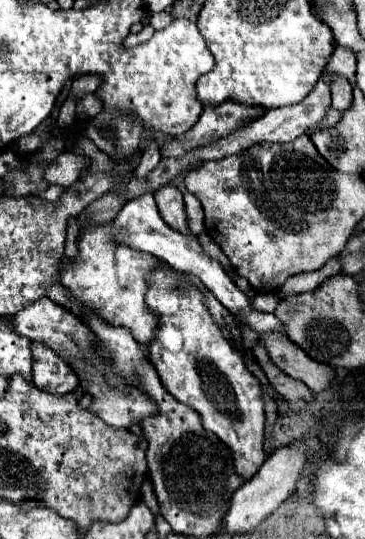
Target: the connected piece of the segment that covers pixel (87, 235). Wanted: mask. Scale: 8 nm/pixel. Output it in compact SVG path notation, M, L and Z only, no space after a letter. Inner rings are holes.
M109 224L85 230L77 238L77 246L79 246L79 260L63 272L61 284L65 284L65 288L85 306L93 308L105 322L129 328L133 332L133 338L145 346L153 338L153 332L157 328L157 318L149 314L145 306L145 292L147 292L145 274L153 268L153 262L157 258L133 250L129 246L117 246L113 242Z

